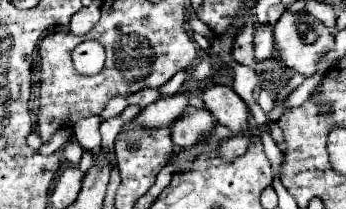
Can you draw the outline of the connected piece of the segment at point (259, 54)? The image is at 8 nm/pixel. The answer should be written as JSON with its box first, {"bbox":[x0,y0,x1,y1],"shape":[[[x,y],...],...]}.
{"bbox":[254,25,274,61],"shape":[[[261,25],[254,34],[254,59],[264,61],[272,56],[274,48],[273,25]]]}

